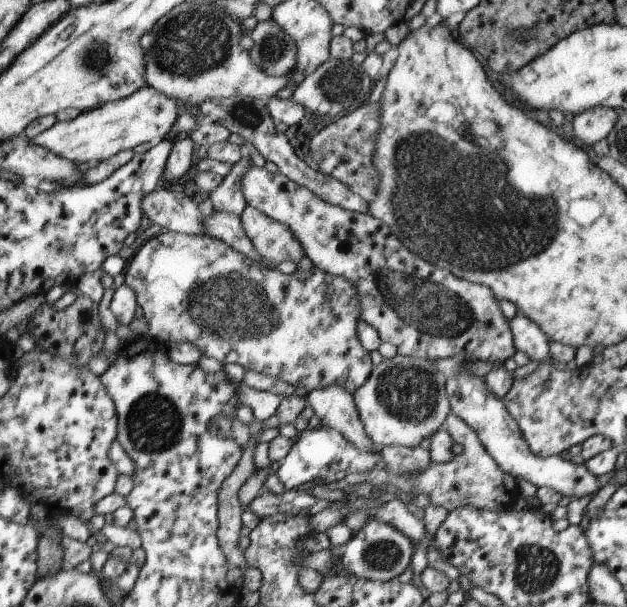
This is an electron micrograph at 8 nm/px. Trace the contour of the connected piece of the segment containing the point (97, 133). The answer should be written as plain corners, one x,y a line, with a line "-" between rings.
145,86
124,99
83,111
73,120
56,121
53,126
29,142
74,164
100,163
119,151
131,150
144,142
156,144
162,141
169,131
174,129
173,124
179,112
180,106
176,104
176,100

